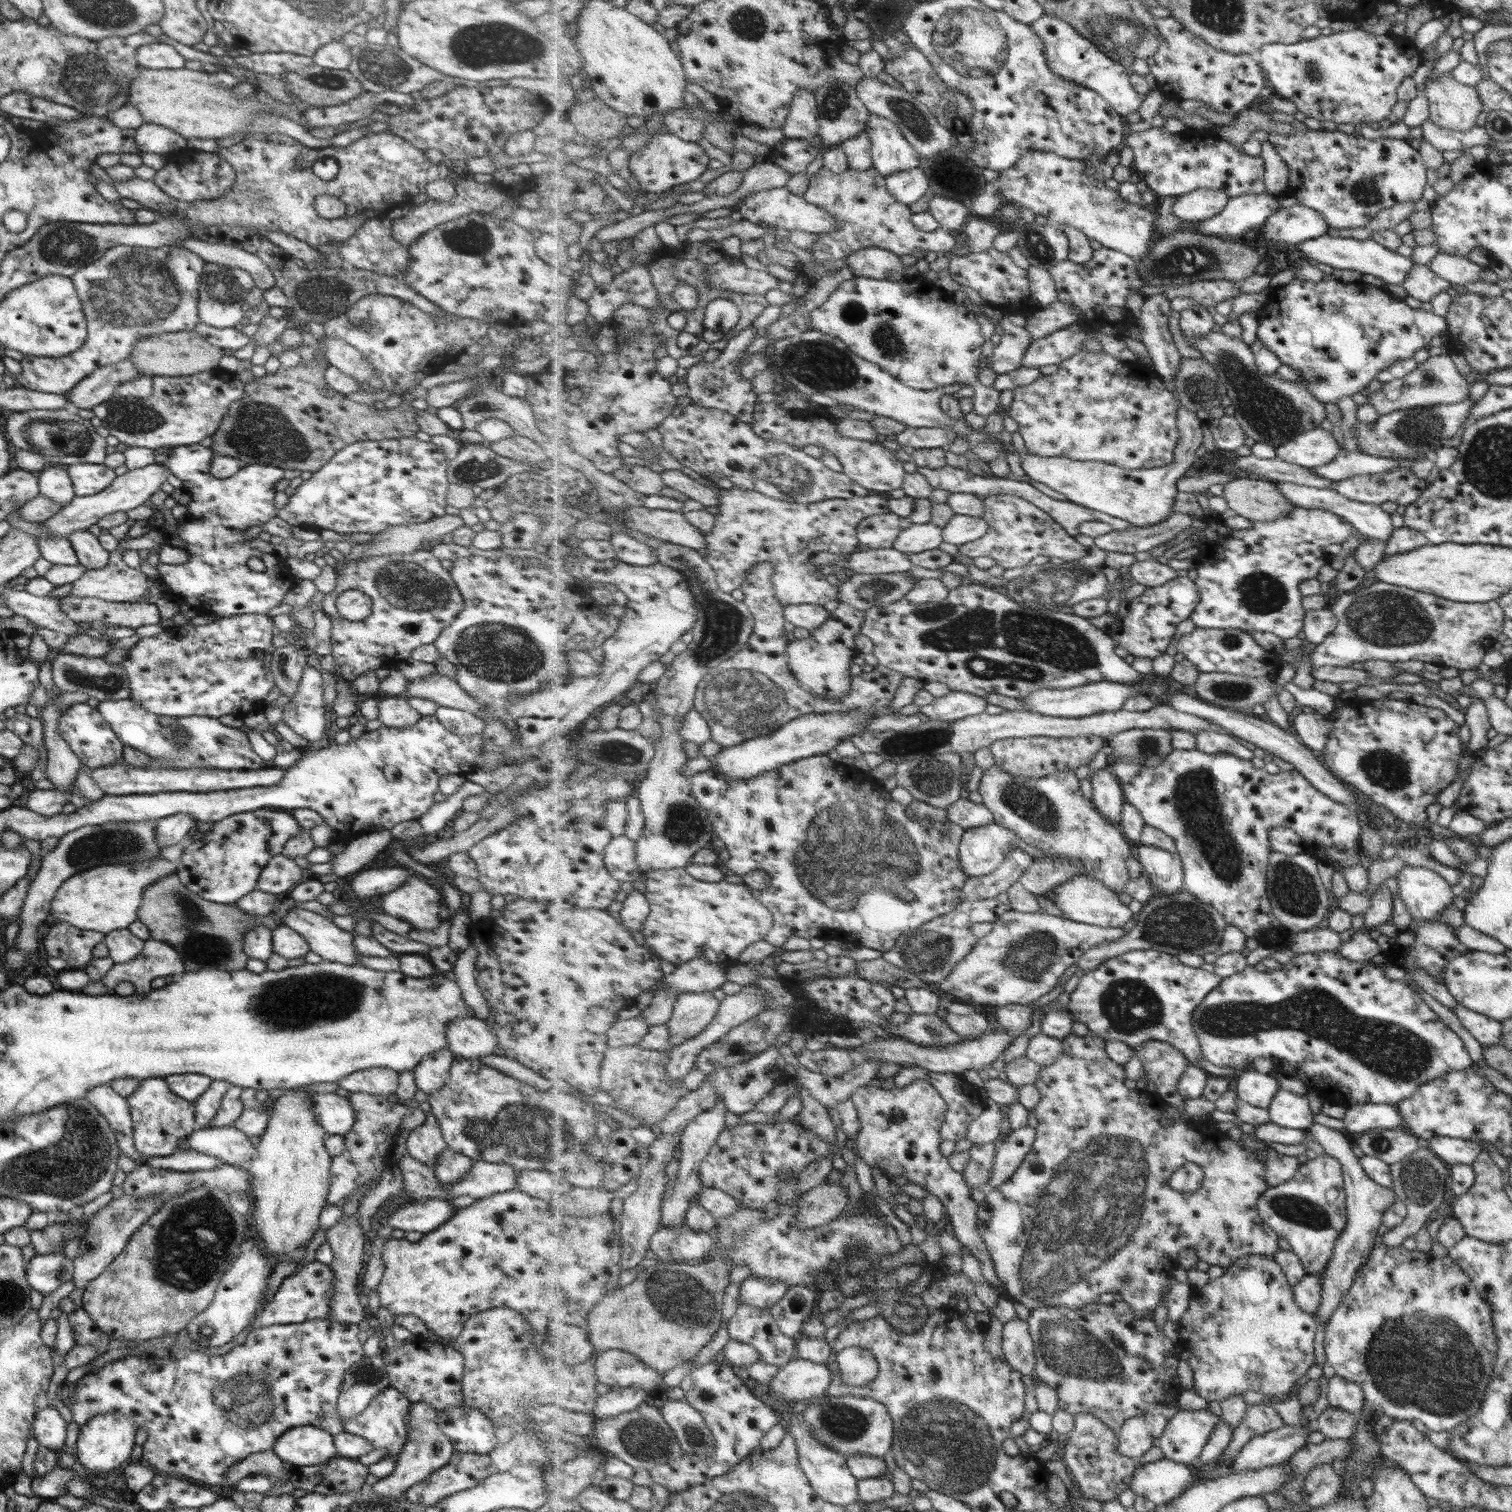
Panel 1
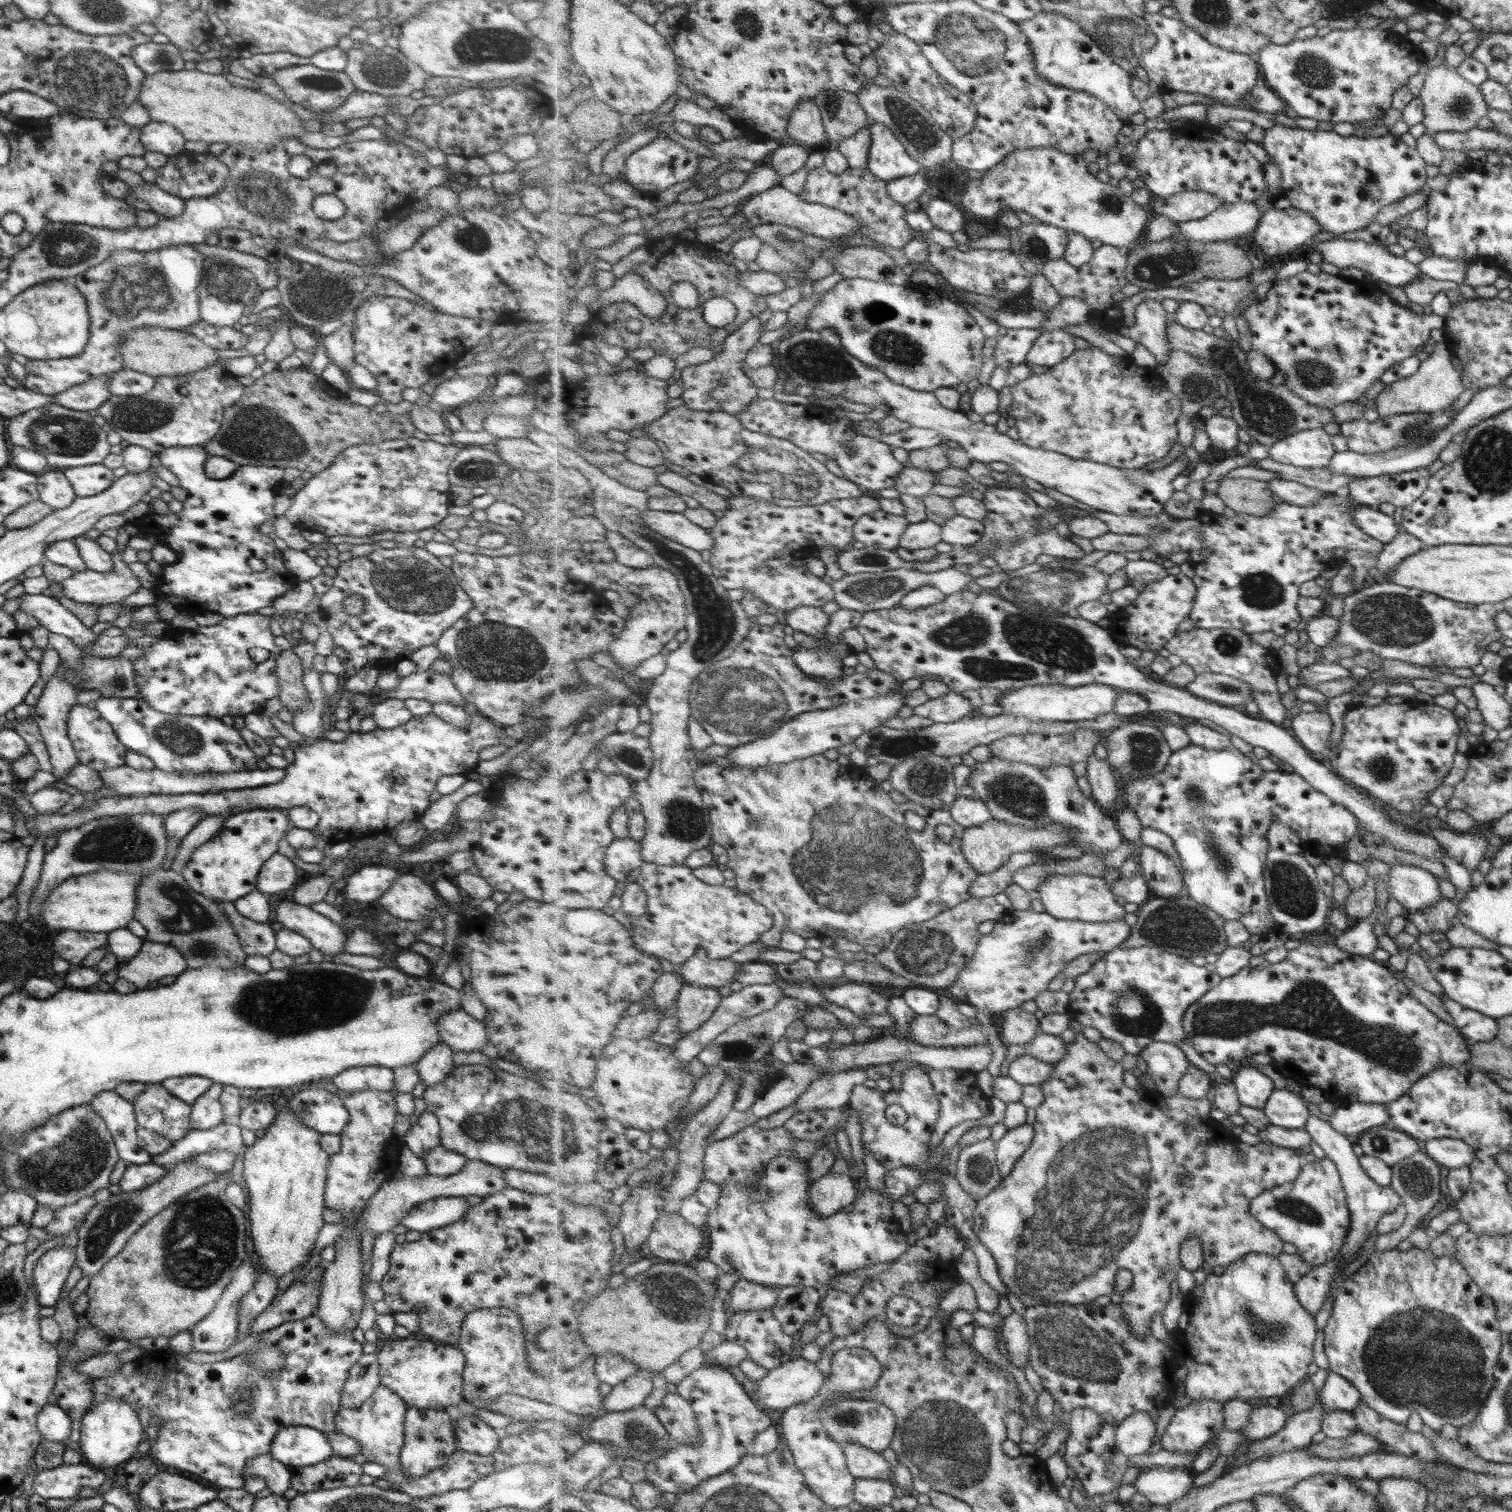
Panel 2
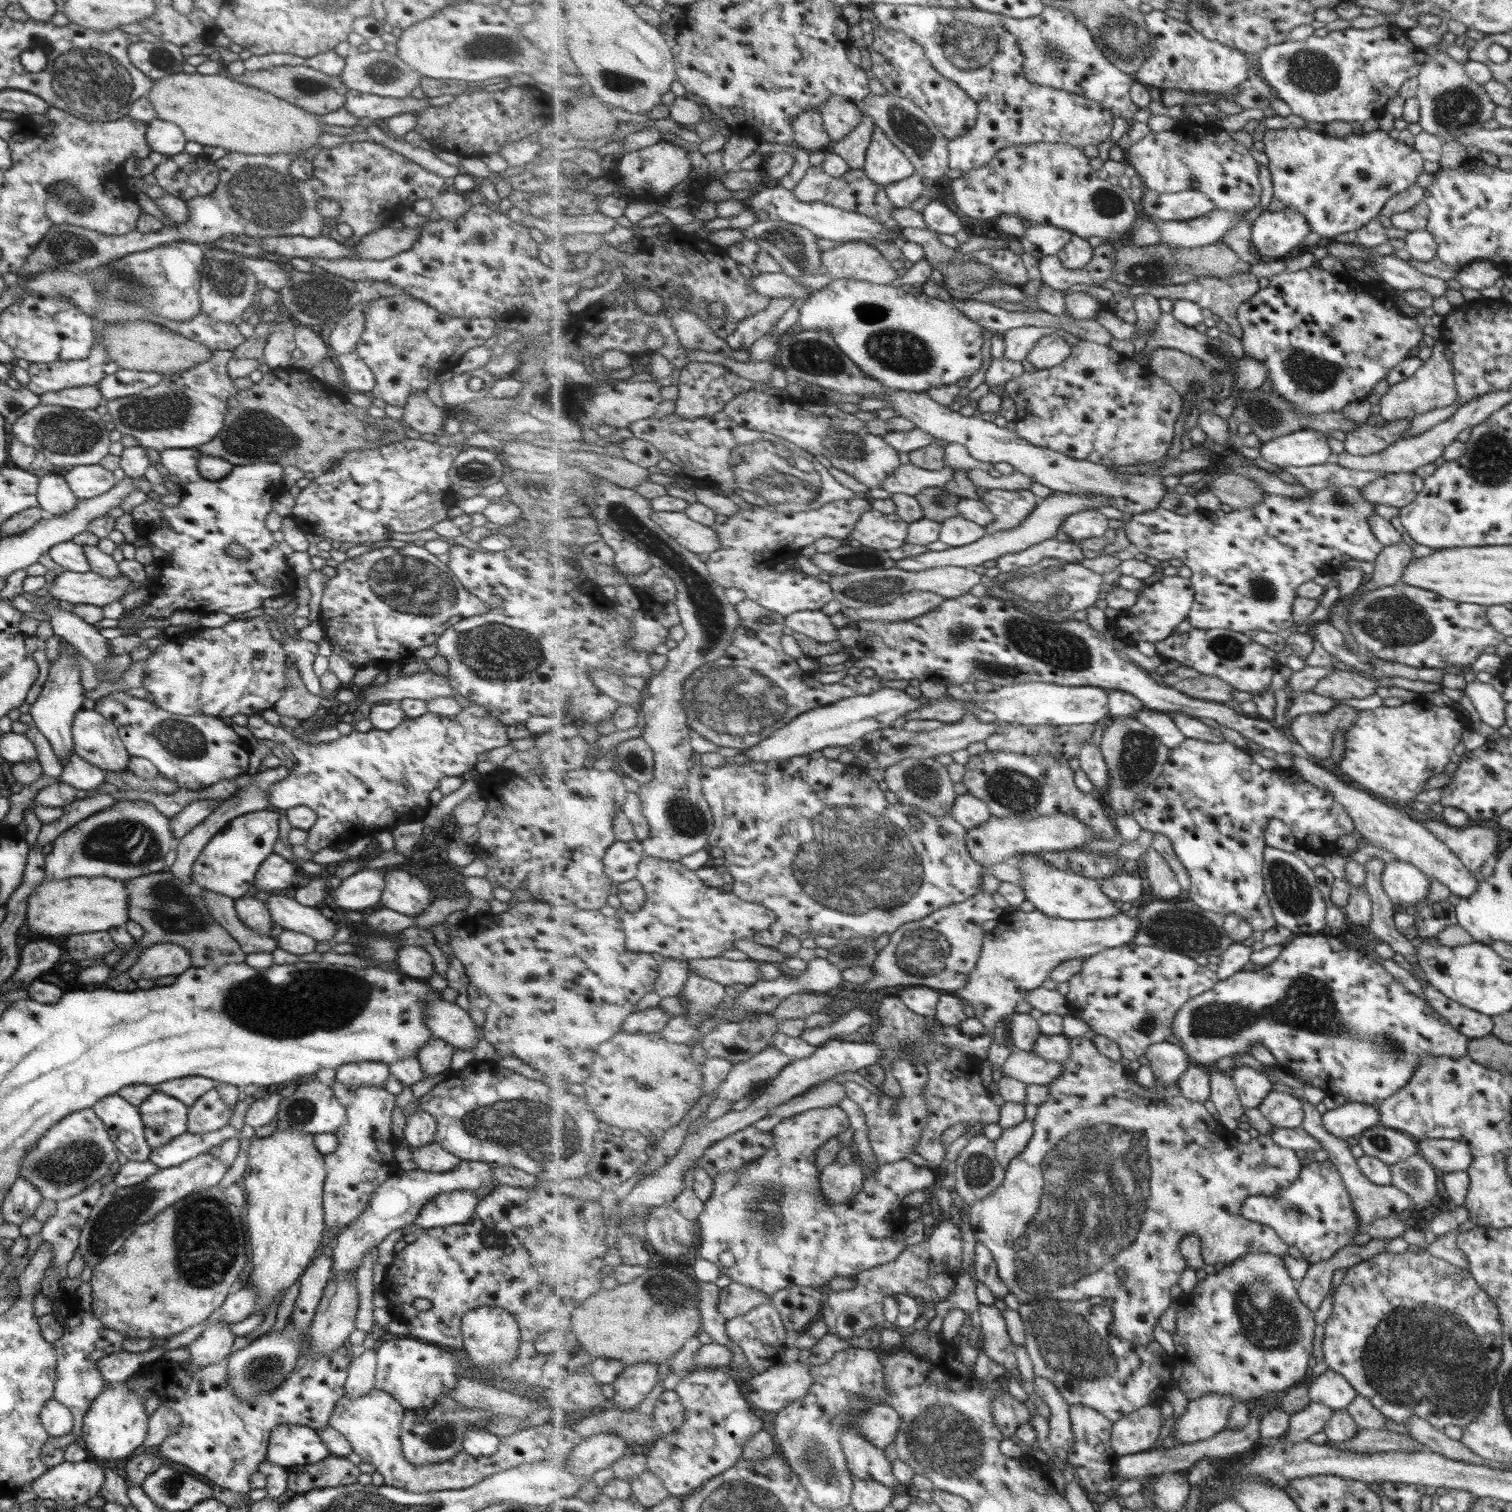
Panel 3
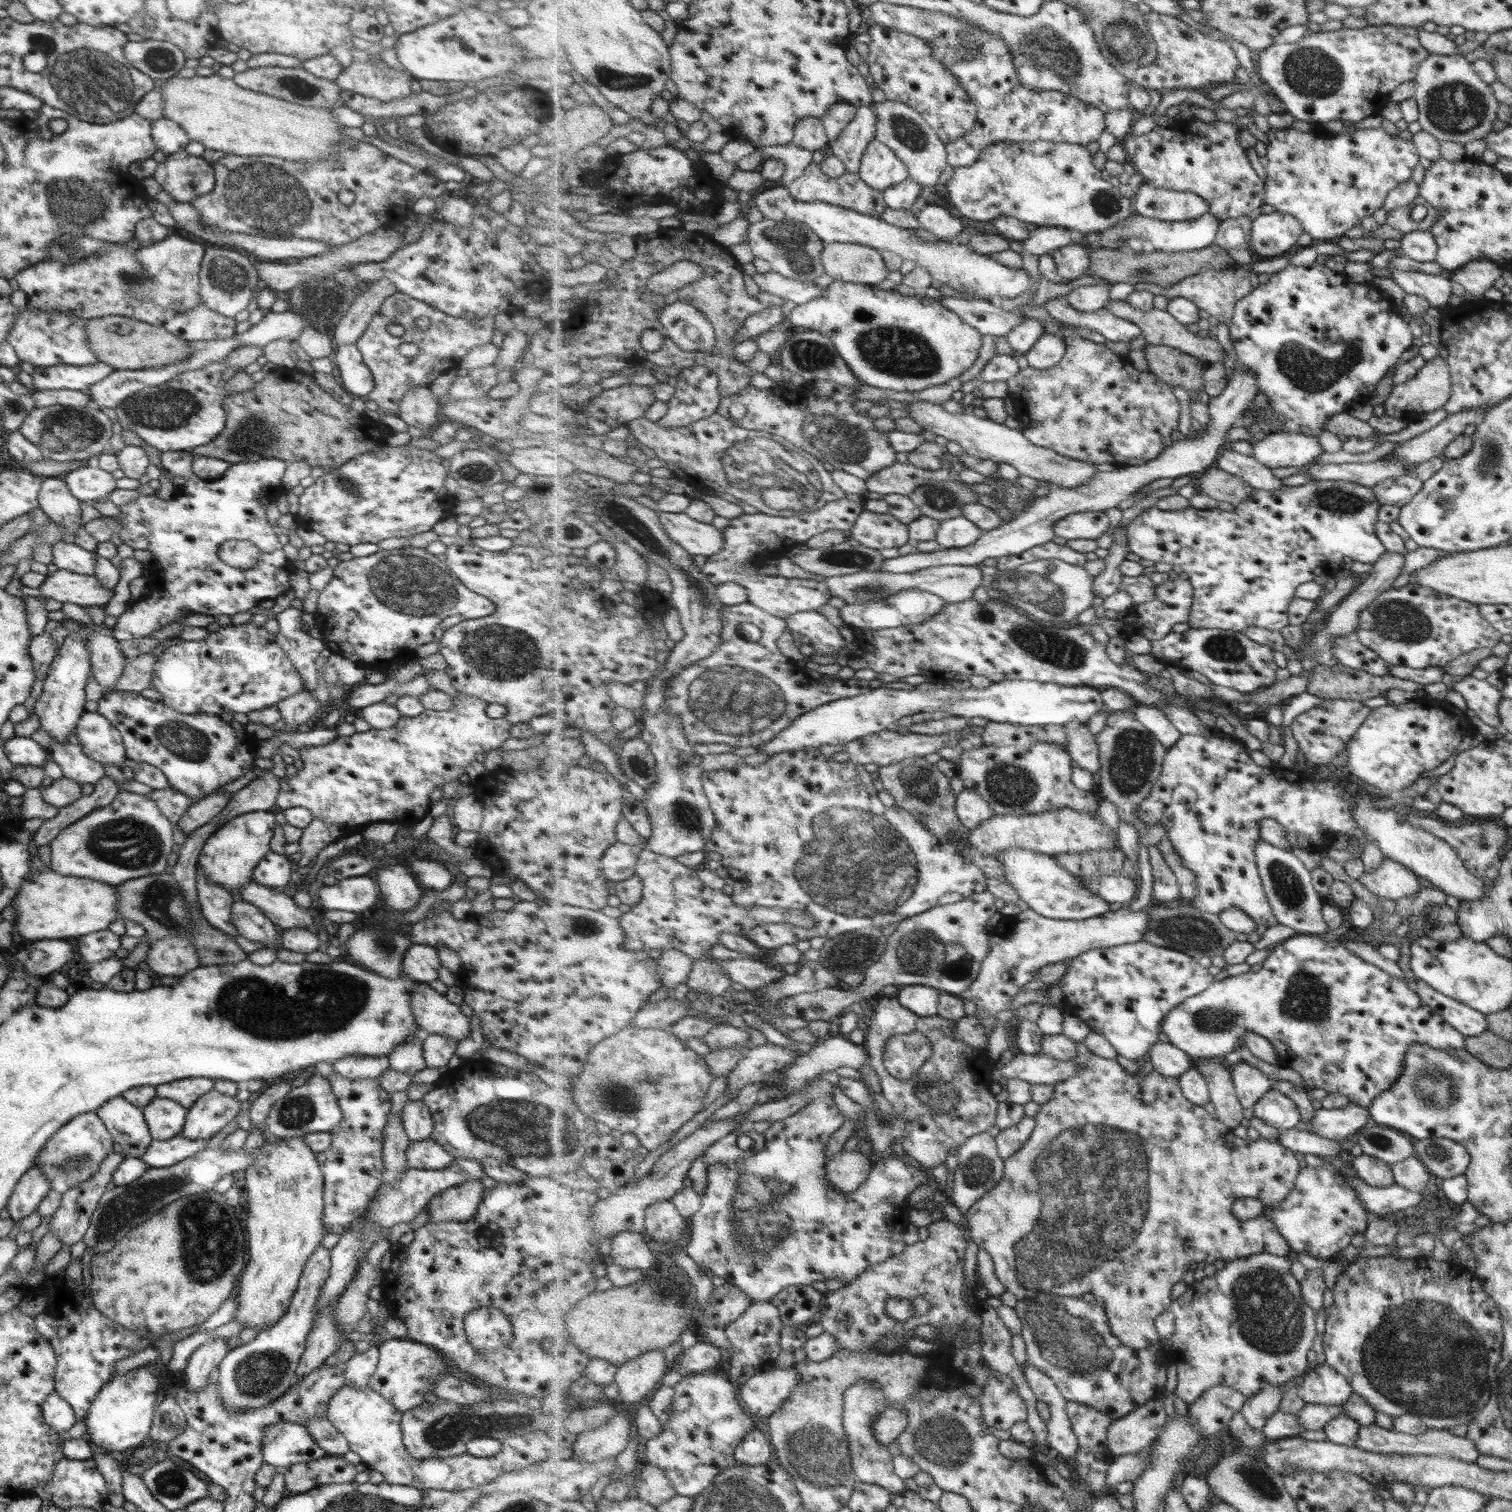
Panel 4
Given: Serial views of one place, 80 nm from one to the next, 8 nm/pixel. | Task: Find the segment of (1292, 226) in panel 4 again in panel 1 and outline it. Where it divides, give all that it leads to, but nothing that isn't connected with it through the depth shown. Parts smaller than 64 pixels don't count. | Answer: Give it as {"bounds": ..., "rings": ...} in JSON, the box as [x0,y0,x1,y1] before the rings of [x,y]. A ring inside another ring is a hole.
{"bounds":[1261,204,1330,248],"rings":[[[1299,204],[1279,208],[1262,226],[1261,232],[1269,248],[1283,248],[1320,238],[1330,232],[1330,224],[1318,210]]]}

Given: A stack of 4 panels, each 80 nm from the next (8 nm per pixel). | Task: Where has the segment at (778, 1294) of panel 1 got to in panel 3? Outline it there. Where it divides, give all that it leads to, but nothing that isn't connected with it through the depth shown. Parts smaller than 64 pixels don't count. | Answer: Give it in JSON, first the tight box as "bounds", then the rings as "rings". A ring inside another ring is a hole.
{"bounds":[719,1281,771,1319],"rings":[[[733,1281],[726,1288],[721,1289],[719,1308],[726,1319],[747,1314],[756,1306],[770,1302],[771,1297],[757,1289],[743,1286]]]}

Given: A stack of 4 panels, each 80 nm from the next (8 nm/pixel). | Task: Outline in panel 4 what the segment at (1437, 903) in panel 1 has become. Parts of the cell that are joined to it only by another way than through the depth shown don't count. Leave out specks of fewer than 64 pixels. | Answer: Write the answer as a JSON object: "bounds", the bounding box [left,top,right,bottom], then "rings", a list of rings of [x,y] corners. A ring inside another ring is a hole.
{"bounds":[1359,859,1419,902],"rings":[[[1384,859],[1371,873],[1361,874],[1359,881],[1371,894],[1397,902],[1403,896],[1413,896],[1419,889],[1416,875],[1405,866]]]}

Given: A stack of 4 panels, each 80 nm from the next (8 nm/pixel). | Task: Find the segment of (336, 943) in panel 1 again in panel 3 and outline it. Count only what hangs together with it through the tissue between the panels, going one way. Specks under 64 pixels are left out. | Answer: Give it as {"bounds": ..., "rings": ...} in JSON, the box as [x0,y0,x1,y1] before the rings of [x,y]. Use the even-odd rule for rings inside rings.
{"bounds":[249,889,337,945],"rings":[[[251,889],[249,895],[253,895],[262,900],[262,903],[266,904],[267,910],[270,914],[270,919],[279,924],[281,928],[285,930],[292,930],[293,932],[299,932],[306,934],[309,938],[312,938],[315,942],[325,942],[327,940],[330,945],[333,943],[333,934],[337,929],[337,924],[333,920],[327,919],[321,915],[315,907],[308,907],[298,902],[295,899],[285,897],[285,895],[273,895],[262,890]]]}

